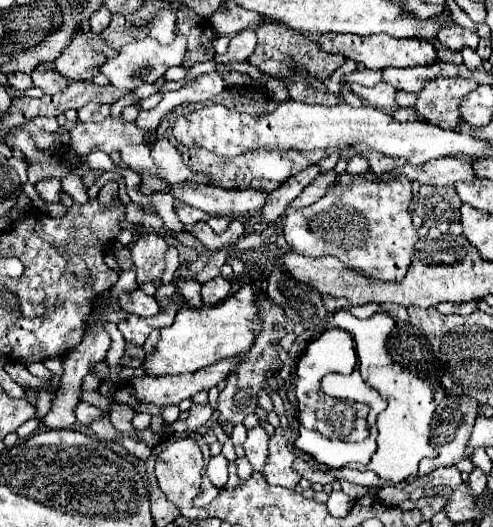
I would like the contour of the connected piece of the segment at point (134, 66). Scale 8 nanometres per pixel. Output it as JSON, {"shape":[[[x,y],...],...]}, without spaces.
{"shape":[[[177,35],[177,39],[171,45],[161,45],[155,39],[141,39],[141,41],[133,41],[127,43],[119,49],[119,55],[115,59],[109,59],[103,67],[101,73],[111,81],[111,85],[119,87],[119,89],[127,89],[133,91],[143,83],[155,83],[159,77],[165,75],[165,71],[169,67],[181,65],[183,57],[187,51],[187,39],[183,35]]]}

